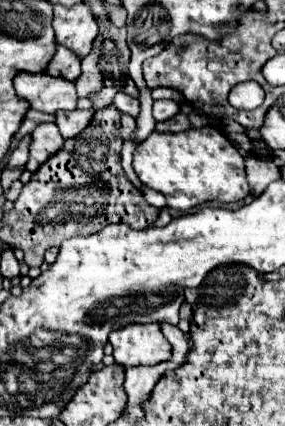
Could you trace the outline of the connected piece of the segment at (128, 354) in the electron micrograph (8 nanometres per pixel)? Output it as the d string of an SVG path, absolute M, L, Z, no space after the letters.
M127 324L111 332L109 342L115 362L125 368L155 366L171 358L171 344L159 324Z

